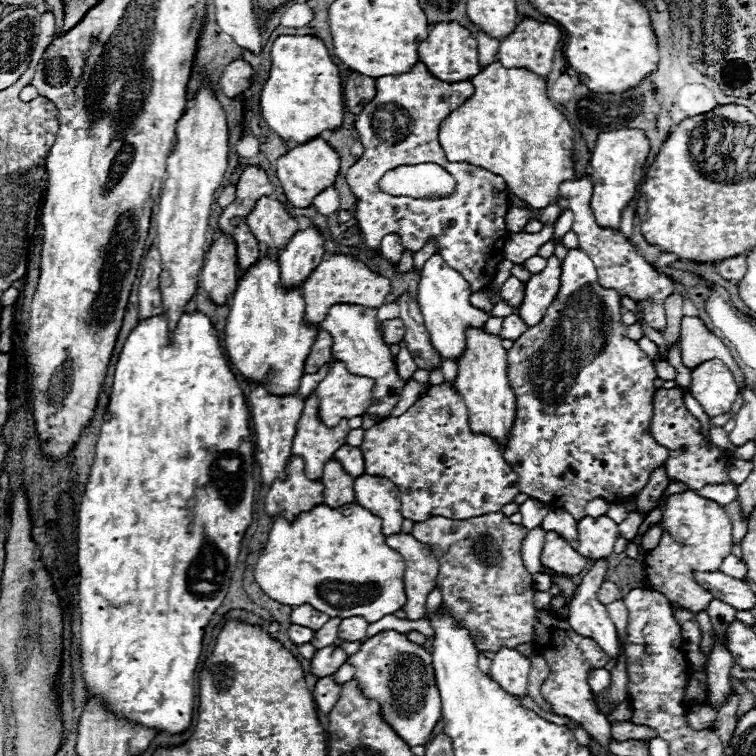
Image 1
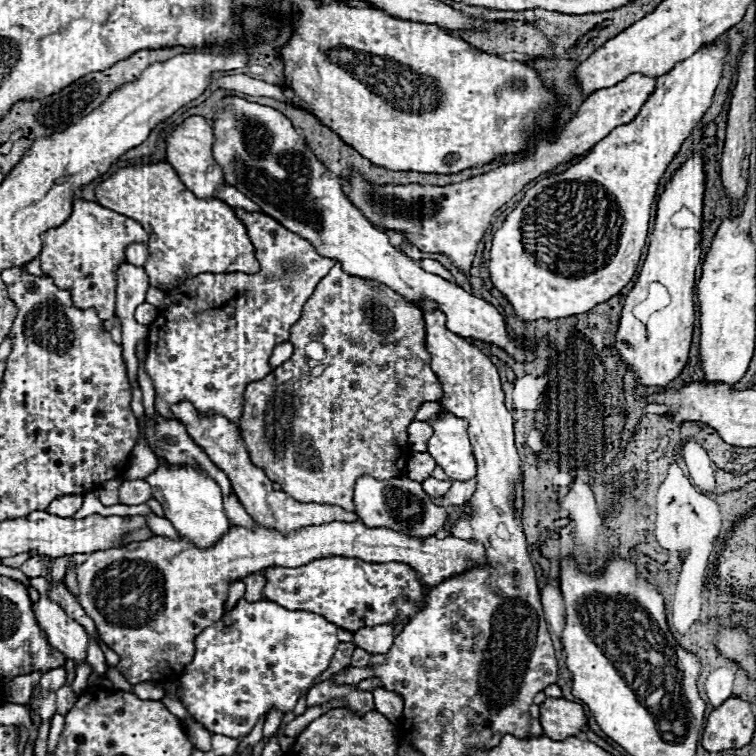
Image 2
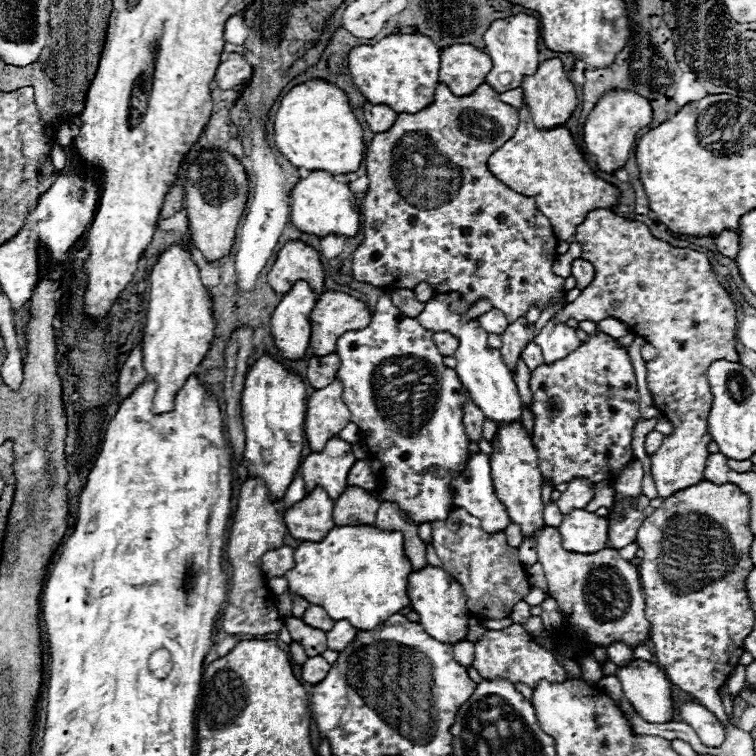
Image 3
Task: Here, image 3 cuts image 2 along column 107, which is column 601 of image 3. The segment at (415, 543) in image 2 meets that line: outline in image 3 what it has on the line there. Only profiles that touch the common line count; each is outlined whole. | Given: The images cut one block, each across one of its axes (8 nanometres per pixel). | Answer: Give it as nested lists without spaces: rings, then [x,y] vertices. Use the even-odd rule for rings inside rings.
[[[544,526],[536,536],[538,562],[544,566],[548,594],[560,602],[564,616],[562,632],[556,638],[560,654],[578,658],[590,652],[590,644],[606,646],[612,640],[624,640],[630,648],[644,644],[650,634],[650,622],[644,616],[644,592],[640,586],[638,568],[620,558],[618,550],[604,548],[594,554],[576,554],[562,548],[558,528]]]

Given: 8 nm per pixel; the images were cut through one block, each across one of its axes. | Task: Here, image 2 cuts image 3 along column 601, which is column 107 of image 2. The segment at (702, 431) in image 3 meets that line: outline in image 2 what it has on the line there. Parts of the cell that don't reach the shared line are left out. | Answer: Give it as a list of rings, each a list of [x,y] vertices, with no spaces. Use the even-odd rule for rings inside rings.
[[[74,198],[70,218],[66,218],[64,224],[42,234],[42,272],[46,276],[52,276],[56,286],[72,290],[74,306],[96,308],[100,320],[110,320],[114,316],[114,272],[122,262],[126,262],[124,250],[132,242],[148,242],[148,234],[138,222],[102,208],[96,202]]]

